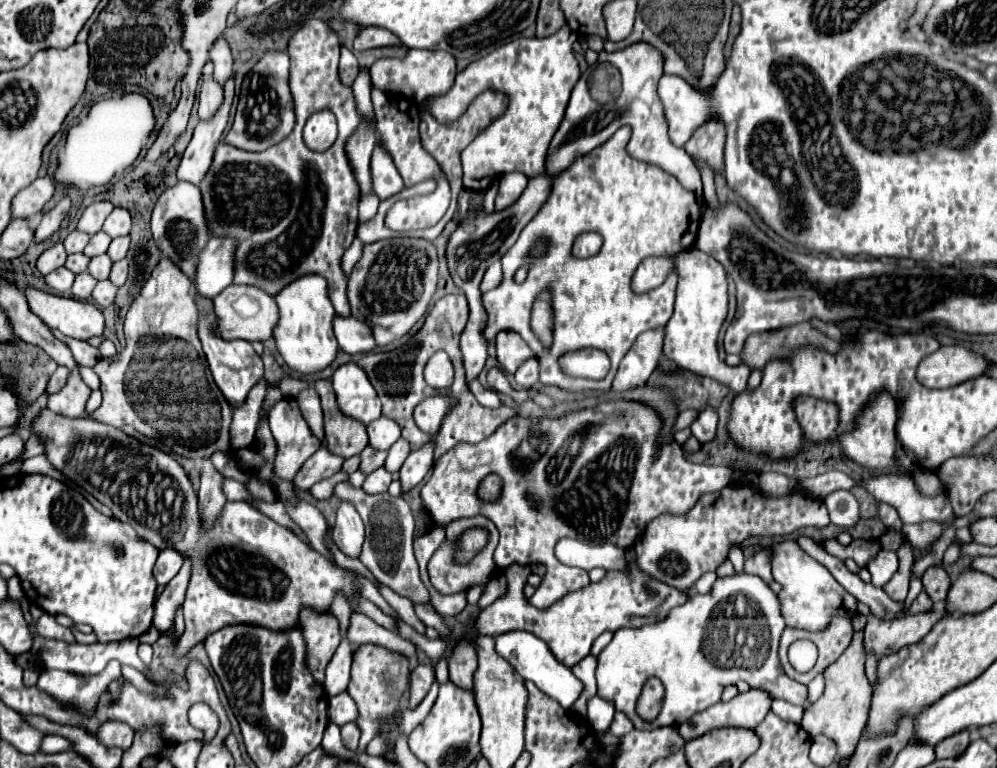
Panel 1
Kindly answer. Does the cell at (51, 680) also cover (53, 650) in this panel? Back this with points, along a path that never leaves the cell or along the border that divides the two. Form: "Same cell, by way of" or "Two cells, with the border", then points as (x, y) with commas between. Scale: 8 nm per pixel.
Two cells, with the border (43, 668), (45, 670), (65, 671), (69, 674), (79, 675), (81, 678), (90, 678), (105, 671), (111, 660), (118, 660), (123, 666)

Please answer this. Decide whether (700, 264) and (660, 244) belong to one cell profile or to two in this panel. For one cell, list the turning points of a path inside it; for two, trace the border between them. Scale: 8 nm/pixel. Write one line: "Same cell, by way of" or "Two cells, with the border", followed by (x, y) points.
Two cells, with the border (634, 292), (631, 288), (631, 280), (638, 265), (644, 259), (653, 256), (676, 256), (678, 253), (692, 247)

